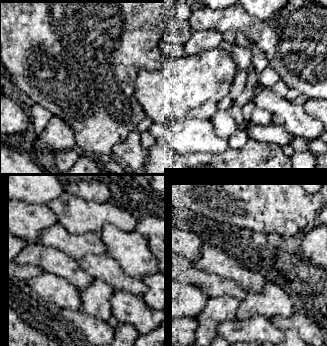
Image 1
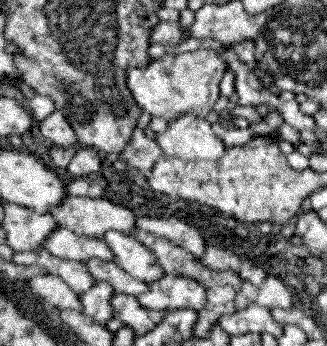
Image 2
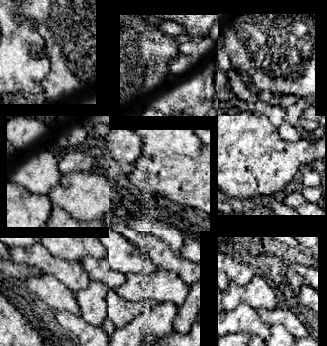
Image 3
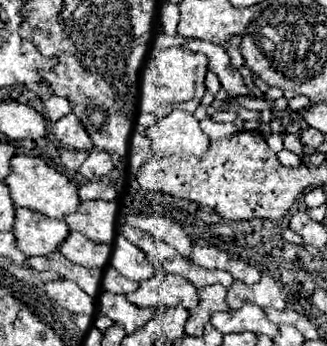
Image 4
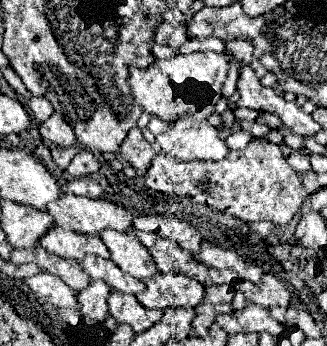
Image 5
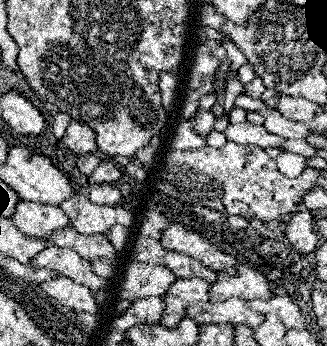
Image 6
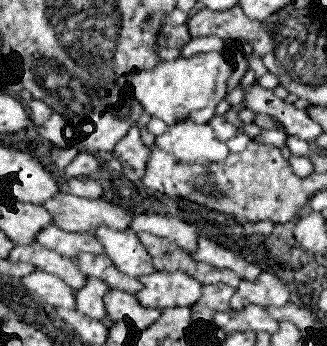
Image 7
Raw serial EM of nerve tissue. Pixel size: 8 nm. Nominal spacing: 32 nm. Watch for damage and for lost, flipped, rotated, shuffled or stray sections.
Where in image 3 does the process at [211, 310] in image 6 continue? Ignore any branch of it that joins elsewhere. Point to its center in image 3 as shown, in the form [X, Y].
[242, 320]

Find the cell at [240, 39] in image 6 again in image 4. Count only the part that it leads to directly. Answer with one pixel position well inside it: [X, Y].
[294, 44]

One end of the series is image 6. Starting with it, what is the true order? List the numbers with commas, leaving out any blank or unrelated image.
6, 1, 7, 5, 2, 4, 3

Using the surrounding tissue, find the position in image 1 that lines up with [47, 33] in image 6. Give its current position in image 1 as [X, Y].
[26, 30]

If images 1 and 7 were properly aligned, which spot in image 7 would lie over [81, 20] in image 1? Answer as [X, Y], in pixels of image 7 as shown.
[80, 17]

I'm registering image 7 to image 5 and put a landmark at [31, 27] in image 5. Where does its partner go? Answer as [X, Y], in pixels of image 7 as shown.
[31, 27]

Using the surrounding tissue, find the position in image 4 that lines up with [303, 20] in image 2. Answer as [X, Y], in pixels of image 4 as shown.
[294, 17]

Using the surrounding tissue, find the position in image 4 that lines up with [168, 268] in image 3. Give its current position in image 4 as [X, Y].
[181, 275]

